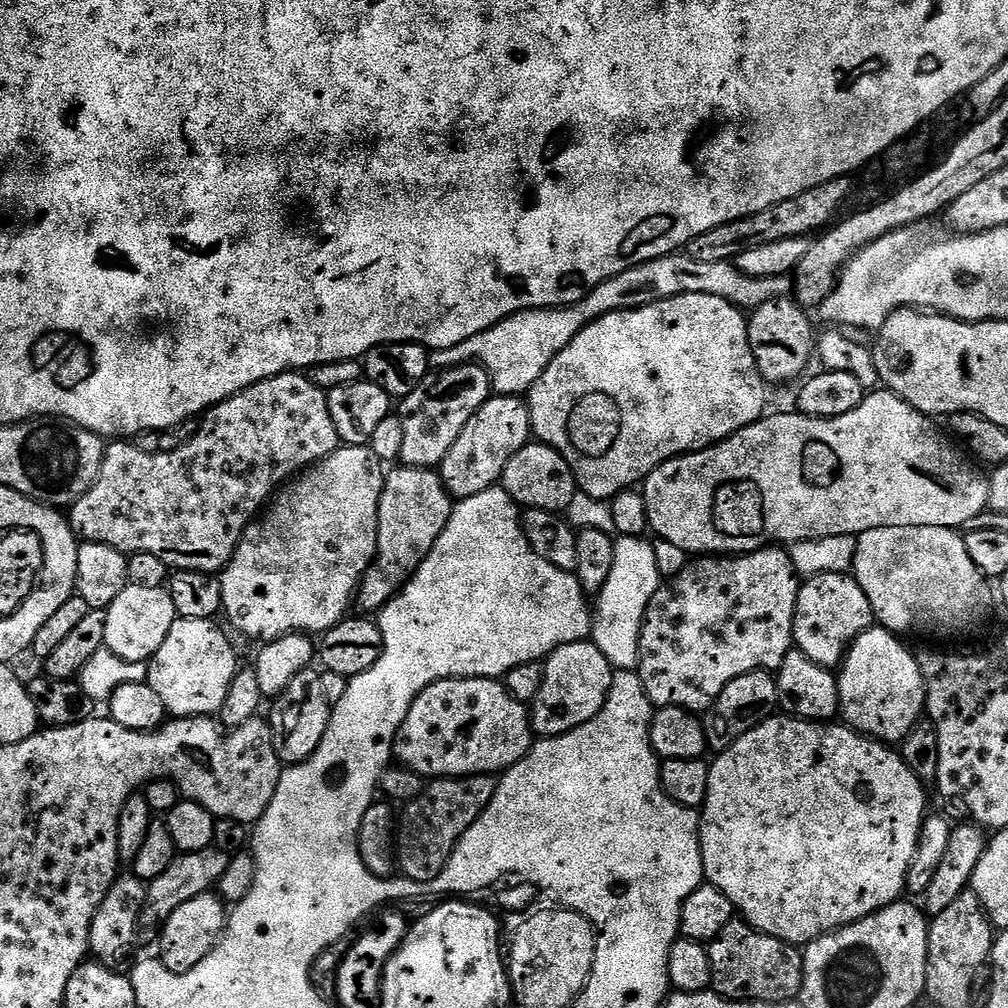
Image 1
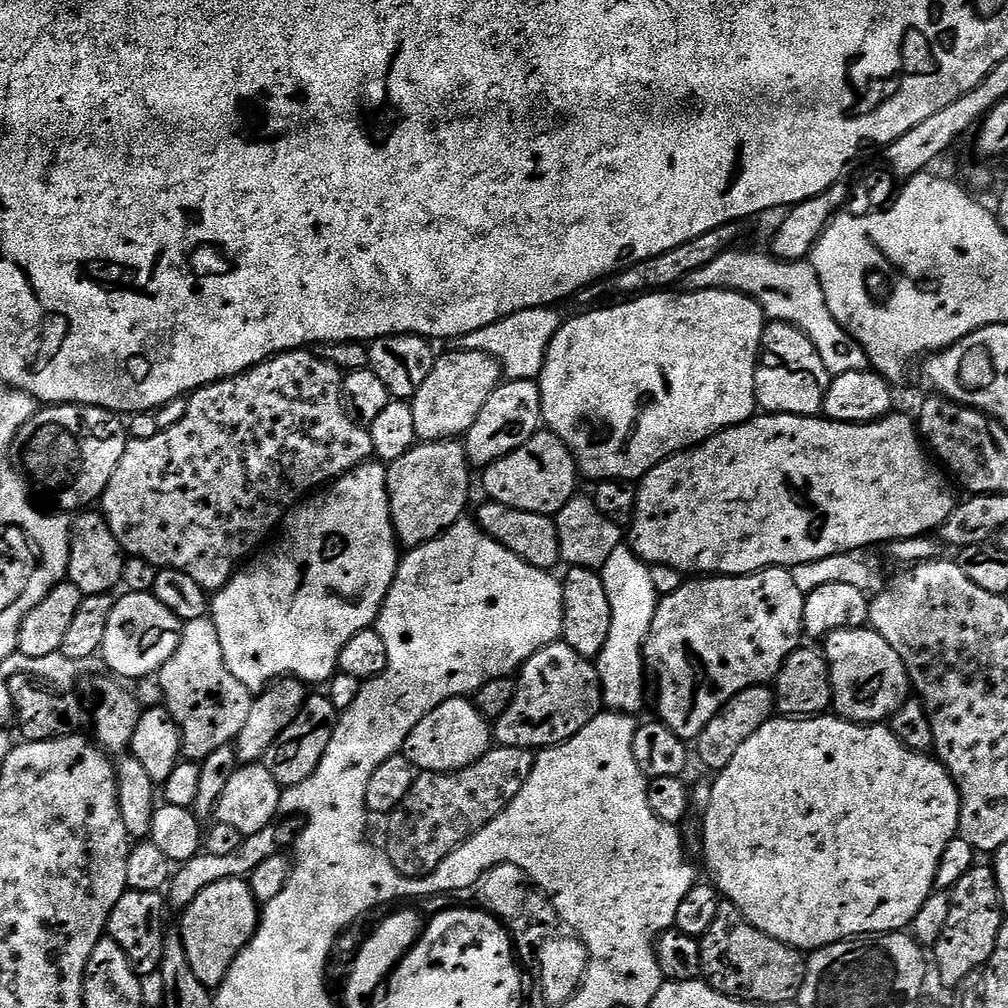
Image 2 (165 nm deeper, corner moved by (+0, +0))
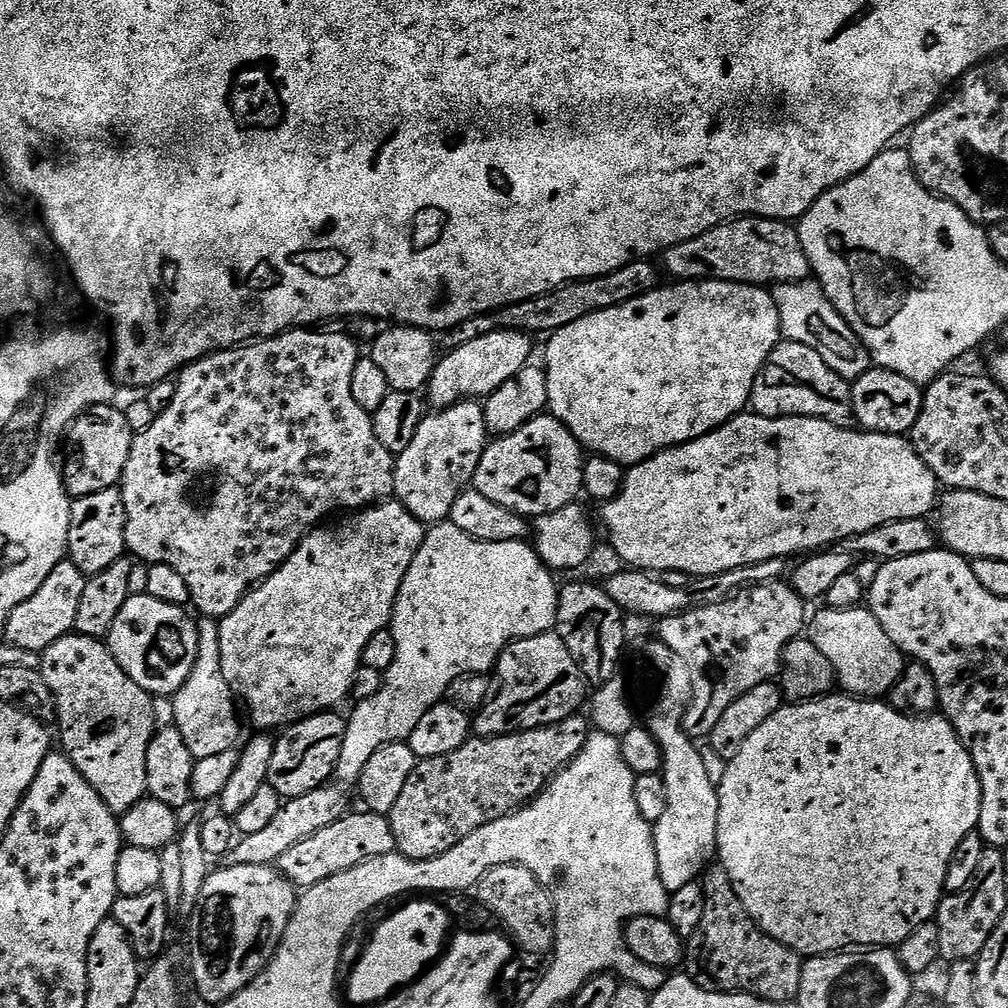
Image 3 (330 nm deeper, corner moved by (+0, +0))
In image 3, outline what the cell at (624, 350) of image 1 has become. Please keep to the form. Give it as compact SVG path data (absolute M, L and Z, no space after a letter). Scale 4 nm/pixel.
M689 280L672 282L669 285L669 288L667 286L655 288L654 291L642 294L622 306L586 314L586 318L578 318L578 322L570 322L570 326L562 326L547 337L548 349L544 352L545 362L543 361L548 373L547 411L557 416L589 453L605 456L625 466L640 464L666 448L676 448L679 444L702 438L708 432L720 428L726 421L741 415L749 407L752 387L758 374L768 361L769 354L782 340L778 306L767 287L735 284L729 280Z

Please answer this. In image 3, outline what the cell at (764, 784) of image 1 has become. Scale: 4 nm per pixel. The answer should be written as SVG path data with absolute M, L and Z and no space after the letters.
M851 694L836 695L821 696L819 700L785 703L774 715L766 718L766 722L762 722L762 726L758 726L758 730L754 730L754 734L750 734L750 738L746 738L742 750L738 750L736 757L727 761L728 769L718 785L720 805L718 806L716 850L719 863L726 870L726 874L730 874L730 882L734 882L734 890L738 894L742 906L746 906L750 918L754 918L754 922L766 935L778 942L782 942L790 950L797 952L802 958L827 956L831 953L845 950L892 948L893 946L899 946L906 938L910 938L910 934L914 934L914 930L918 930L918 926L929 923L936 915L936 907L940 905L941 900L946 895L944 883L946 882L946 870L950 866L950 858L954 858L954 850L958 850L958 842L962 842L962 838L966 838L968 832L977 831L980 822L980 811L982 810L982 786L978 778L978 770L974 766L966 746L958 738L954 726L946 717L942 714L913 716L907 712L898 711L897 708L893 708L891 704L880 698L857 698Z

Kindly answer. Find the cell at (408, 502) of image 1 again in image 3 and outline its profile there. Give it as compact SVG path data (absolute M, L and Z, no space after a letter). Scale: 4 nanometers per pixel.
M475 399L425 415L418 426L418 434L414 434L414 442L410 442L410 446L396 456L395 499L425 526L447 521L454 502L458 502L458 498L472 484L478 462L489 443L484 406Z

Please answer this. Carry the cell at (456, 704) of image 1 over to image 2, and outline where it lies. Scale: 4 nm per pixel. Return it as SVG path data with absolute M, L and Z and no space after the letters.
M468 698L442 702L408 735L402 755L420 772L453 772L465 768L482 758L494 744L494 728L489 720L477 710Z

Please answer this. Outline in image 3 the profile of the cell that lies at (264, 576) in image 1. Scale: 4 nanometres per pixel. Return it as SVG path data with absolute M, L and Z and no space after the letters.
M389 498L379 504L373 504L371 508L362 508L345 515L341 524L333 528L317 526L304 537L304 541L290 554L290 558L280 568L272 571L265 580L261 580L255 588L240 599L238 606L230 614L226 614L219 621L220 625L220 649L222 650L222 674L226 682L232 687L233 693L238 697L239 703L248 707L248 716L257 724L257 729L272 730L268 728L283 729L289 724L295 724L297 720L303 720L305 716L312 716L315 712L335 709L344 699L349 699L354 674L360 669L362 650L366 650L366 642L378 634L378 630L388 628L392 622L392 611L398 598L398 590L406 578L406 570L410 570L410 562L418 554L426 535L425 525L420 523L406 506L402 506L399 500Z

